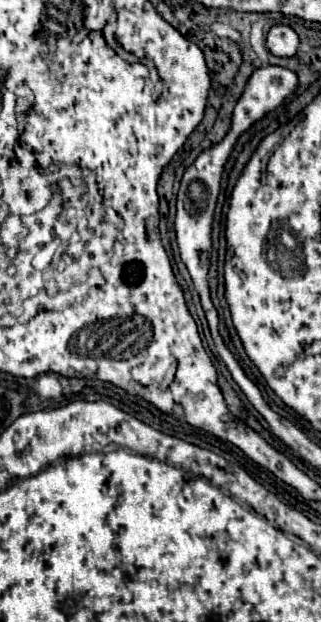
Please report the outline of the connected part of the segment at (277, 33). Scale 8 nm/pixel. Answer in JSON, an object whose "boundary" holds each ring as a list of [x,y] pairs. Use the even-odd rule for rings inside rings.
{"boundary":[[[274,25],[266,37],[266,47],[272,51],[272,55],[278,57],[294,57],[298,43],[300,41],[296,31],[288,25]]]}

